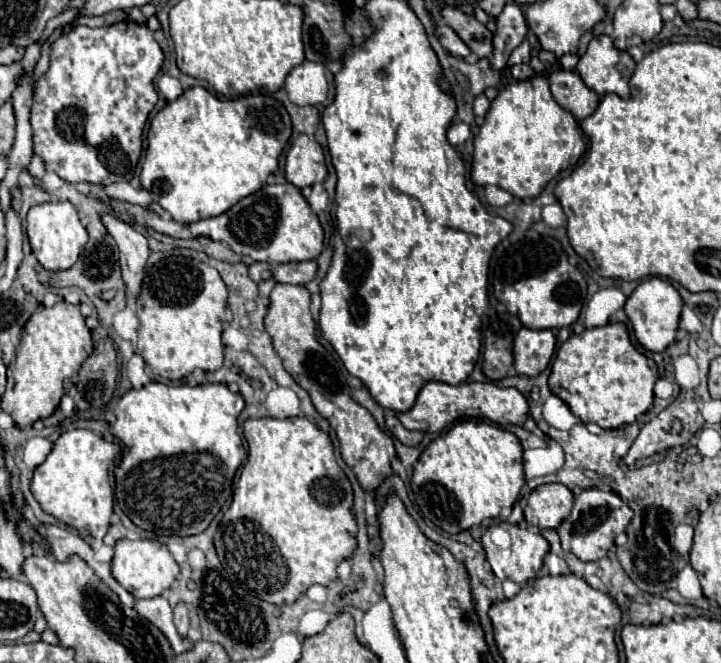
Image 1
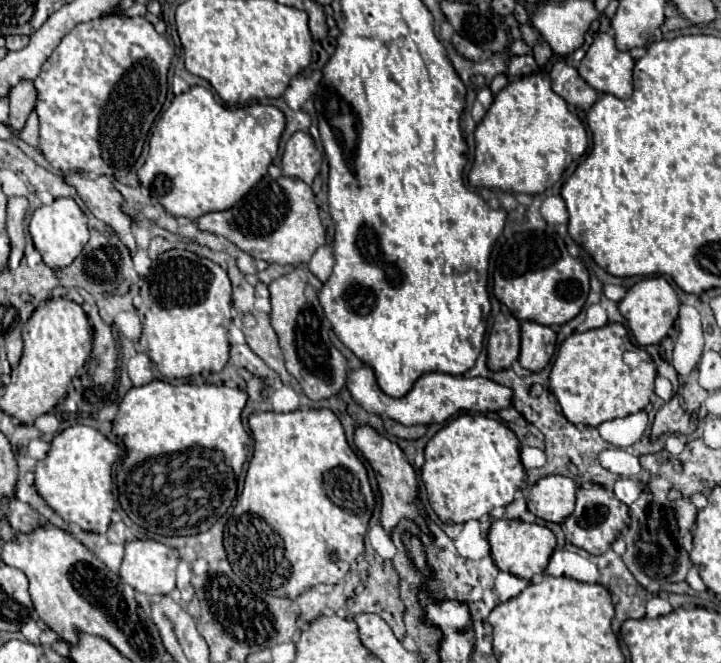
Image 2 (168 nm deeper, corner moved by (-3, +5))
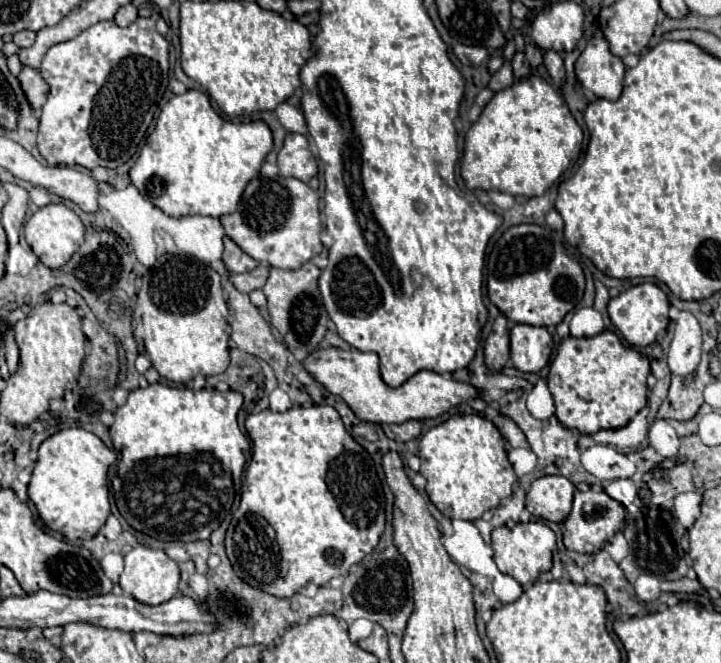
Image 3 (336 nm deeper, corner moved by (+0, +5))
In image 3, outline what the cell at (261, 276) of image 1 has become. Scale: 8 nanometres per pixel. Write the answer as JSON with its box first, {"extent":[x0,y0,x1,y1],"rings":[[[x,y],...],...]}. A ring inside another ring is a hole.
{"extent":[223,238,259,274],"rings":[[[223,238],[223,244],[225,244],[225,250],[223,250],[223,262],[227,266],[227,270],[231,274],[239,274],[239,272],[247,272],[247,270],[253,270],[259,262],[253,260],[247,252],[243,252],[231,238]]]}

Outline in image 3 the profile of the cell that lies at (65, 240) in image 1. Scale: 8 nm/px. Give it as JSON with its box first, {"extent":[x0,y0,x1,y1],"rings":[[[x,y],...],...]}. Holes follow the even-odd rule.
{"extent":[25,204,85,268],"rings":[[[65,204],[43,206],[25,224],[25,240],[27,240],[27,244],[39,256],[39,260],[49,268],[63,266],[63,262],[67,262],[67,258],[71,258],[71,254],[75,254],[75,250],[79,250],[79,246],[83,244],[83,232],[85,232],[83,222]]]}

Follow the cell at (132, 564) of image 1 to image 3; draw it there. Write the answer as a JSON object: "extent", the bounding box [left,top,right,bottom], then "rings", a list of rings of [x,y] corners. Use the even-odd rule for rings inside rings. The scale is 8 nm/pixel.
{"extent":[119,546,179,606],"rings":[[[135,546],[129,554],[125,554],[125,570],[119,580],[125,594],[133,596],[137,602],[157,606],[171,600],[179,590],[179,568],[177,564],[163,552],[147,546]]]}

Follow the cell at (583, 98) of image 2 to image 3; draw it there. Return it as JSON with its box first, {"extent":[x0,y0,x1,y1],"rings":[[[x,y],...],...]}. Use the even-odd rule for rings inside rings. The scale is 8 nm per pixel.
{"extent":[545,52,565,86],"rings":[[[545,52],[545,68],[551,74],[553,82],[561,86],[565,82],[565,68],[563,68],[563,58],[557,52]]]}

